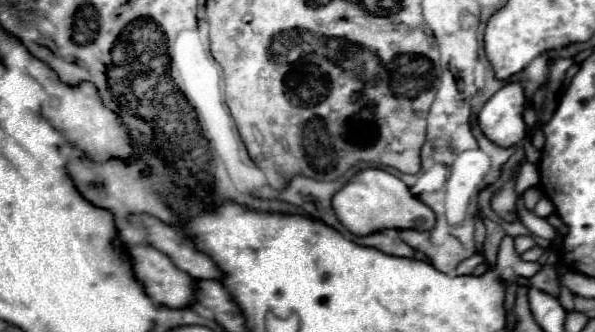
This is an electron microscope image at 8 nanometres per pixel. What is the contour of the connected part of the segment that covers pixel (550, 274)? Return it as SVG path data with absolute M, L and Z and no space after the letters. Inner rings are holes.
M546 264L538 274L534 274L530 280L530 286L532 288L538 288L538 290L544 290L552 296L558 296L560 288L558 288L558 282L556 282L556 270L552 264Z

